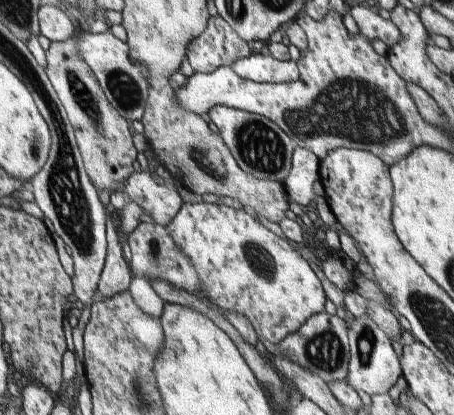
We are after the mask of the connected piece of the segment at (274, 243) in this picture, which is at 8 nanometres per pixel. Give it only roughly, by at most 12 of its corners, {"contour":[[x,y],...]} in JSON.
{"contour":[[185,203],[167,224],[224,314],[278,344],[327,296],[243,208]]}

